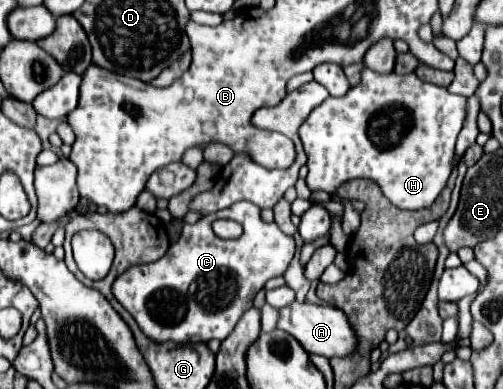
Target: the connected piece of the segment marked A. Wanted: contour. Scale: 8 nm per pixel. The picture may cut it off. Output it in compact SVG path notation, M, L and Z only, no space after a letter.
M291 303L281 309L281 317L277 323L279 329L291 333L307 353L323 355L327 359L331 357L343 357L343 355L353 355L355 347L359 343L347 315L337 309L337 307L327 307L327 305L305 305L305 303Z

